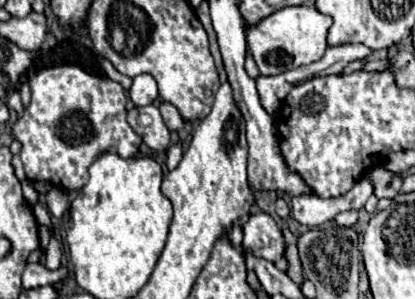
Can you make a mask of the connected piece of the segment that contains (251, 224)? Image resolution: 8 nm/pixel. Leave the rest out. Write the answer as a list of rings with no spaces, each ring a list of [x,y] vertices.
[[[255,213],[243,223],[243,251],[267,261],[275,261],[283,255],[285,241],[281,227],[269,213]]]

